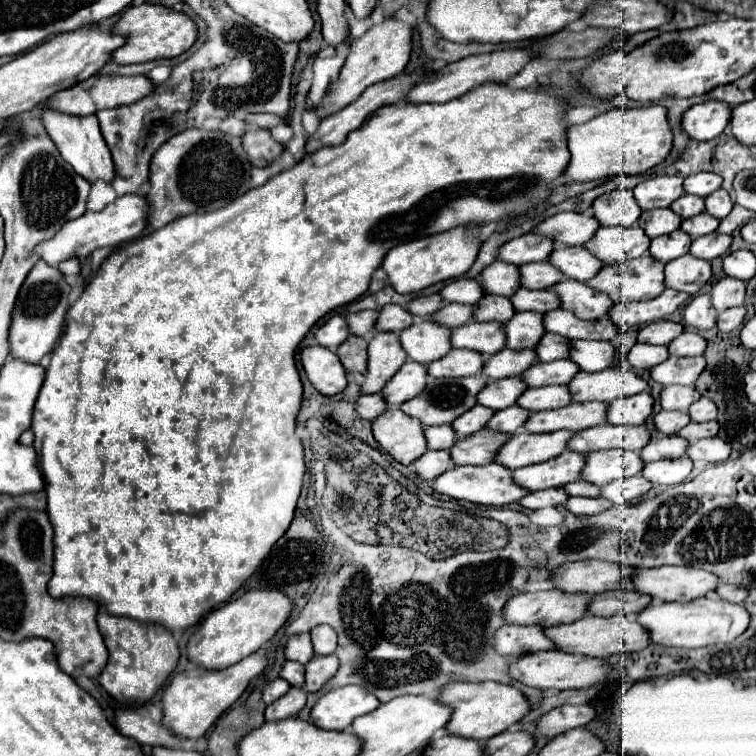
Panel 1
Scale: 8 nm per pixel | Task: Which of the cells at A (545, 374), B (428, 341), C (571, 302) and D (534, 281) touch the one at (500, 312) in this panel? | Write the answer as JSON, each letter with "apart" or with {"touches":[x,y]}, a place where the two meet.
{"A":"apart","B":"apart","C":"apart","D":"apart"}

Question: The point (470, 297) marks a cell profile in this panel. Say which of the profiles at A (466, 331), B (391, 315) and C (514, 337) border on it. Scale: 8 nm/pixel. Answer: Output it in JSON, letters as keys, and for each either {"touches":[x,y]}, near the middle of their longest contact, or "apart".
{"A":"apart","B":"apart","C":"apart"}

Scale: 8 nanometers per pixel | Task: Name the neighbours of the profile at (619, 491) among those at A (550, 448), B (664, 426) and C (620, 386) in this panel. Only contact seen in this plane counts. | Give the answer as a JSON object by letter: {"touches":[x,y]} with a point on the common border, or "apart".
{"A":"apart","B":"apart","C":"apart"}

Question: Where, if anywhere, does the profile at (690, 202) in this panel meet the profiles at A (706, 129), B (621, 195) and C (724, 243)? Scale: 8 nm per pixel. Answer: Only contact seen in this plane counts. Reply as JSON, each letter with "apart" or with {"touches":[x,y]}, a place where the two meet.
{"A":"apart","B":"apart","C":"apart"}

